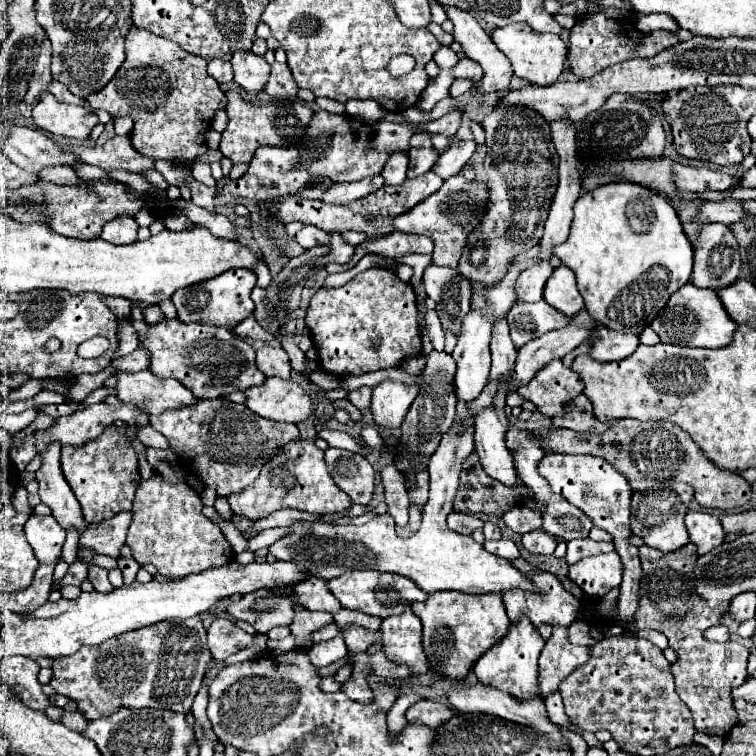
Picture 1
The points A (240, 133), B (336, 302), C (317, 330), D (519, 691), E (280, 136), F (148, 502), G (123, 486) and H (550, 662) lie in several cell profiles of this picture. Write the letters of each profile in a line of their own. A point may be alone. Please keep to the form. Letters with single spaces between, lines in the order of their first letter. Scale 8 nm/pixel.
A E
B C
D
F
G
H

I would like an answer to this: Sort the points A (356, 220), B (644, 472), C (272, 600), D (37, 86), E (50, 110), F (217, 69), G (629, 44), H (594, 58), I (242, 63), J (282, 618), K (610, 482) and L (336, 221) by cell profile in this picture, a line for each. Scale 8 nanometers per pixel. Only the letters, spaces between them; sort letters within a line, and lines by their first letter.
A L
B
C J
D
E
F
G H
I
K

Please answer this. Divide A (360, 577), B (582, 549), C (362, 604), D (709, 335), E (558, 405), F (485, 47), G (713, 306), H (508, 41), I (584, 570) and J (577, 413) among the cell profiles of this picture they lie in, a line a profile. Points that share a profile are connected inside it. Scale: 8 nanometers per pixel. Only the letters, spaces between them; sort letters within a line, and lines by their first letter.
A C
B
D G
E
F
H
I
J

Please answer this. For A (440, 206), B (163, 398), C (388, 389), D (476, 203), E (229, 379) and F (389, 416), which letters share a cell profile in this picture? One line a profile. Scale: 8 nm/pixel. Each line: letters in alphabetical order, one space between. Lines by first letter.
A D
B
C F
E

